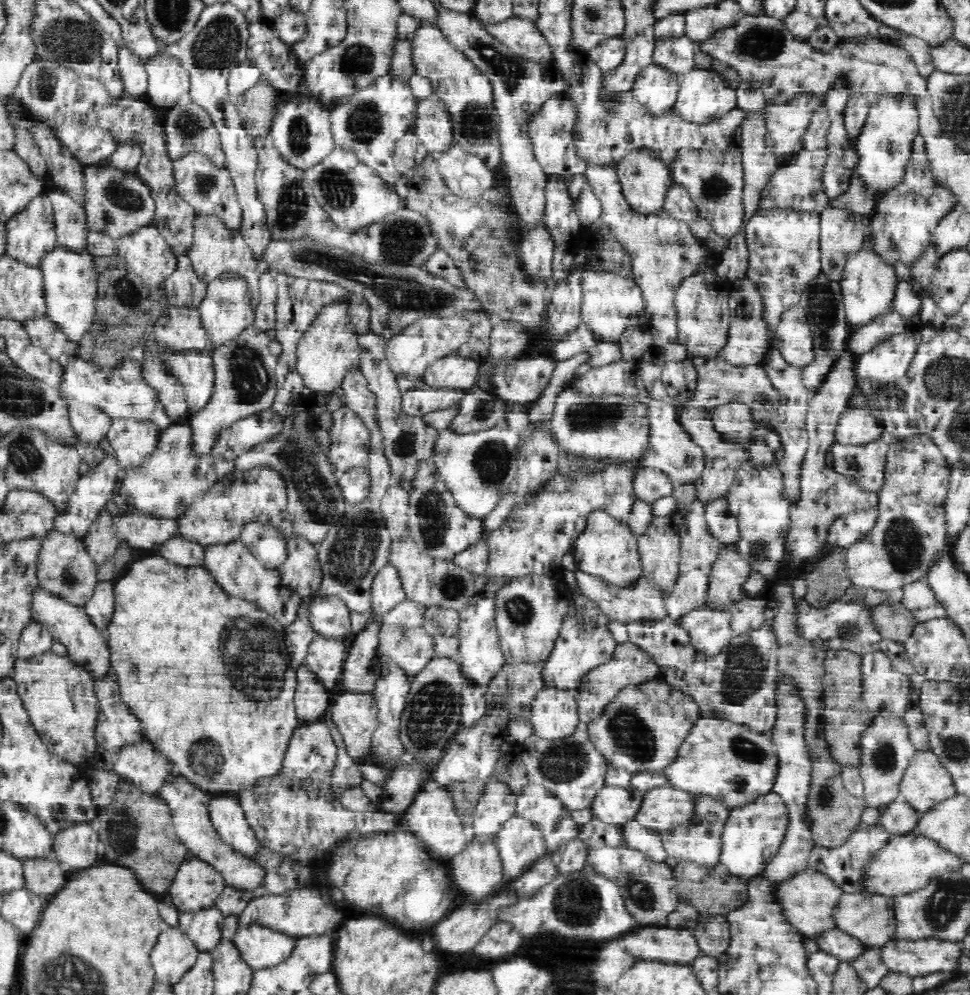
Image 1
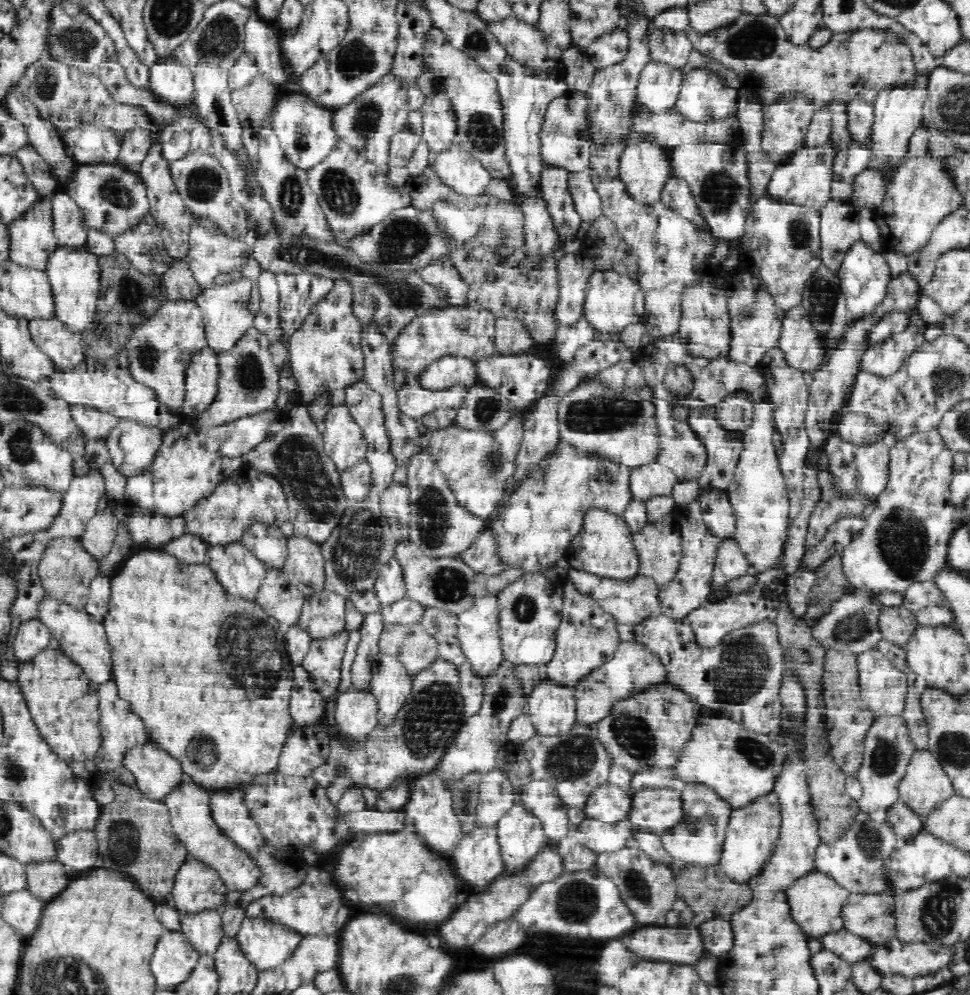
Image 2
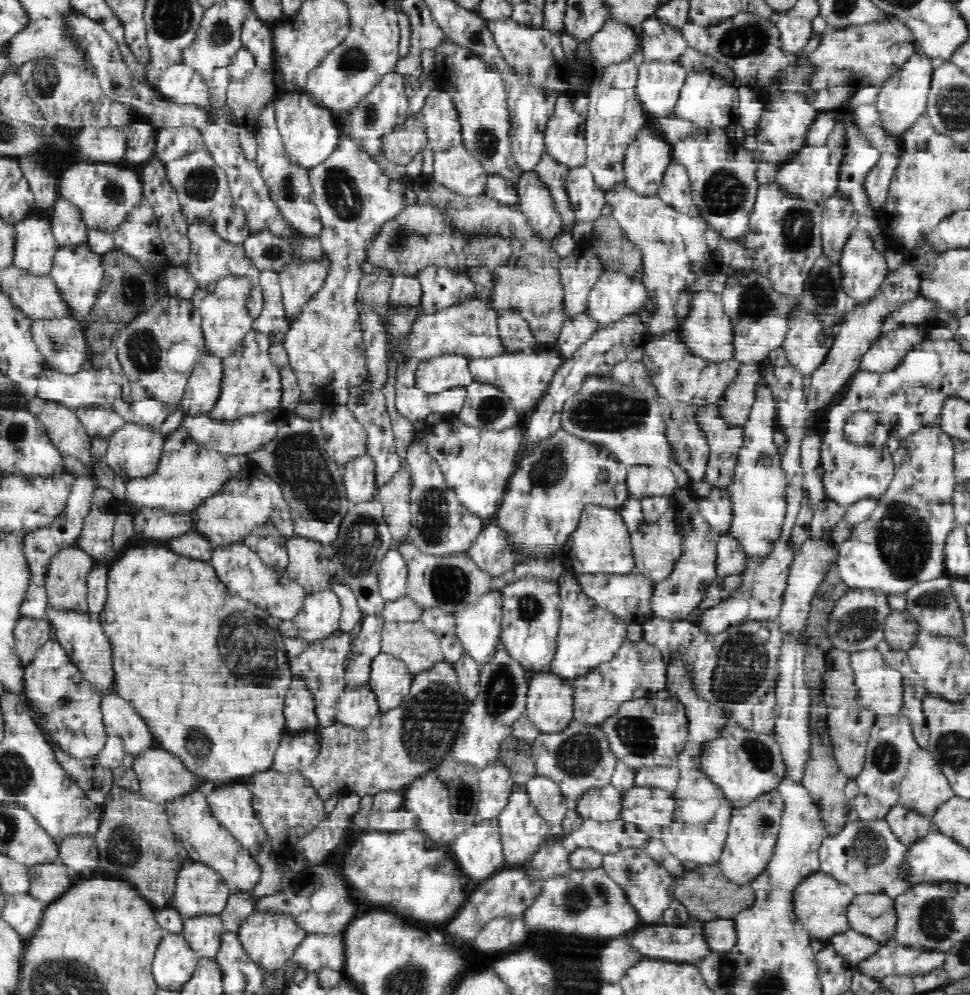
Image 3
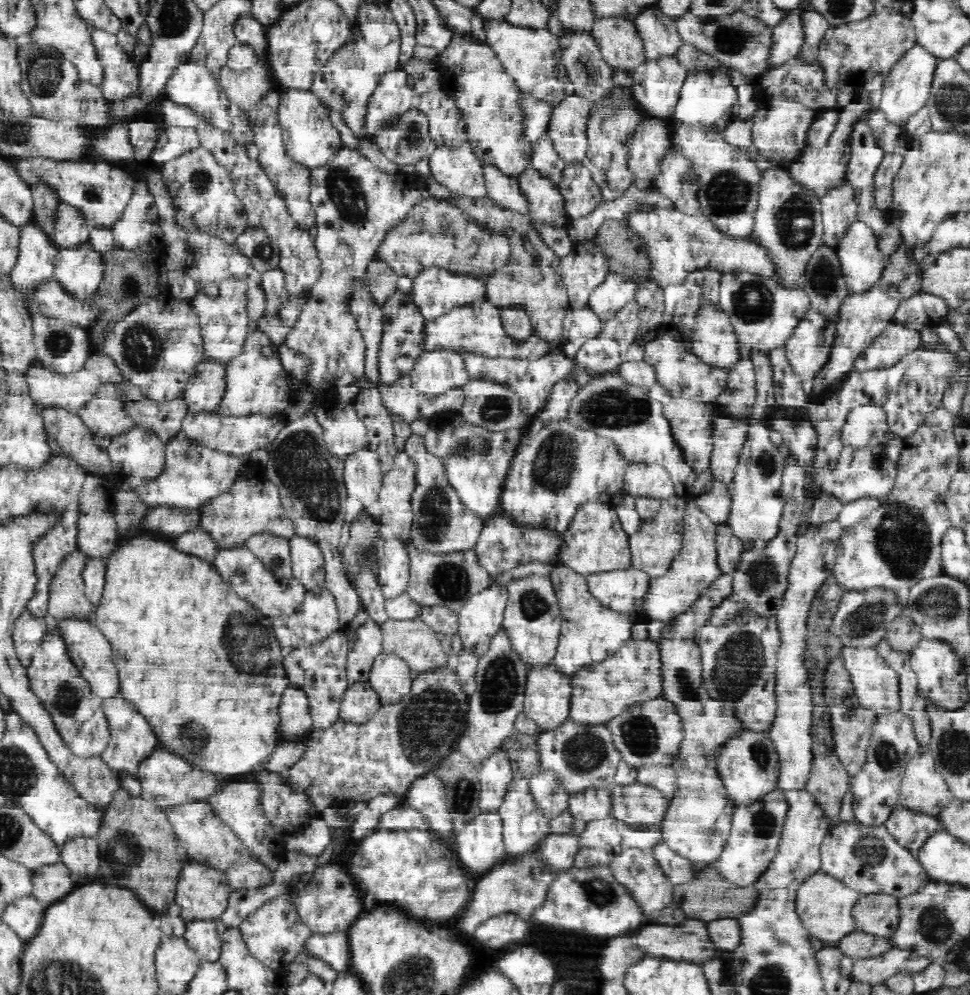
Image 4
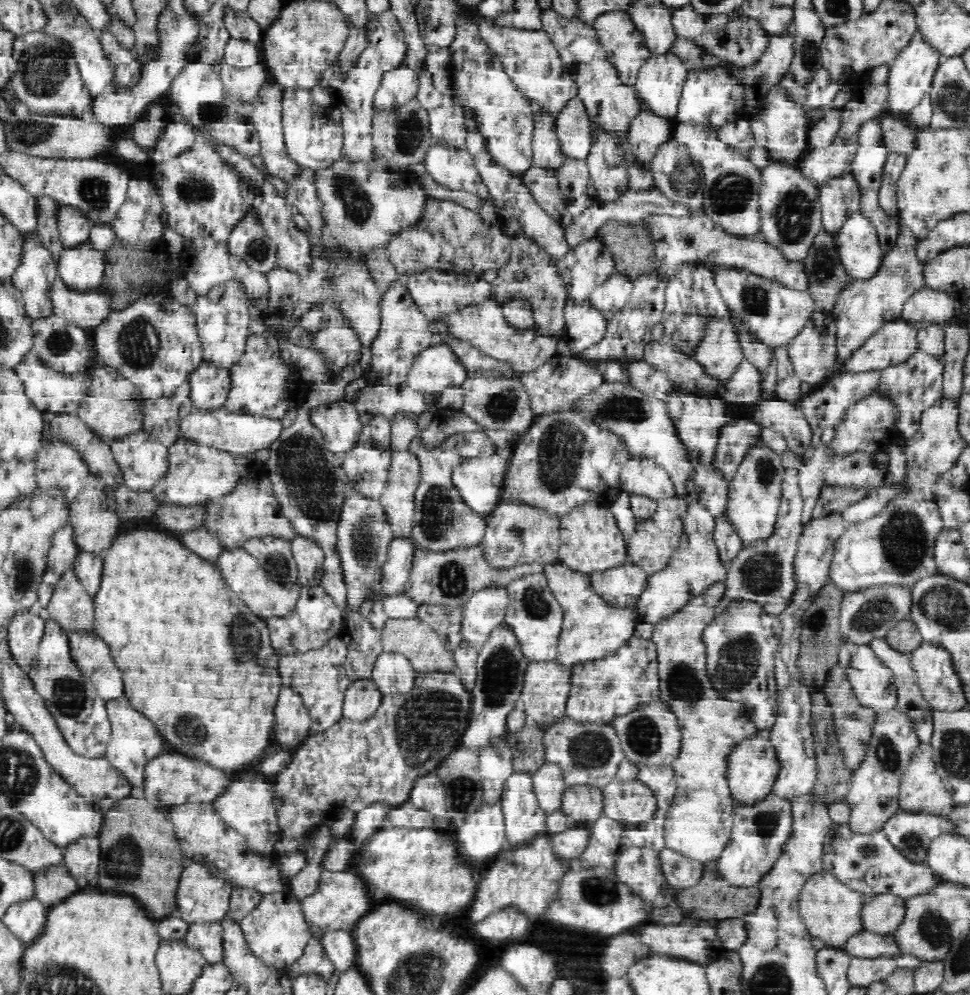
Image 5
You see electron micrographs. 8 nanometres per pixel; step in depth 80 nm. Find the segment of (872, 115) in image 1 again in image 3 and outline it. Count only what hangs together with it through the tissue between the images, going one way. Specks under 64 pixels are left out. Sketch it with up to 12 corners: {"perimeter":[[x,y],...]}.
{"perimeter":[[912,54],[881,87],[881,129],[900,154],[926,111],[936,62]]}

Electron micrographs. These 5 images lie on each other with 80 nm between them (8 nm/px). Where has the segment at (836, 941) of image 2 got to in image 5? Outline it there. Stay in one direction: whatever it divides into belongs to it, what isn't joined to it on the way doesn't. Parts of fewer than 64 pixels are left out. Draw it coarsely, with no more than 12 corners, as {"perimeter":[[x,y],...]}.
{"perimeter":[[860,931],[842,948],[851,958],[900,953],[893,935]]}

